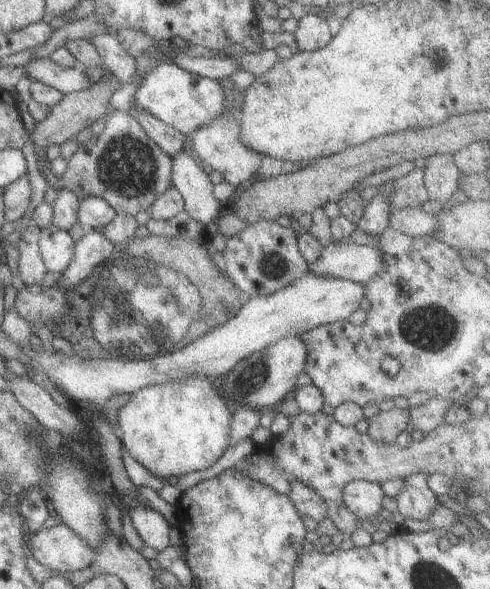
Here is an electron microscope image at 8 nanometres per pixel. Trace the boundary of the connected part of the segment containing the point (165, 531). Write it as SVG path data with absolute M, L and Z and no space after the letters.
M135 507L127 513L131 518L133 528L145 546L160 552L169 545L170 525L157 511Z

